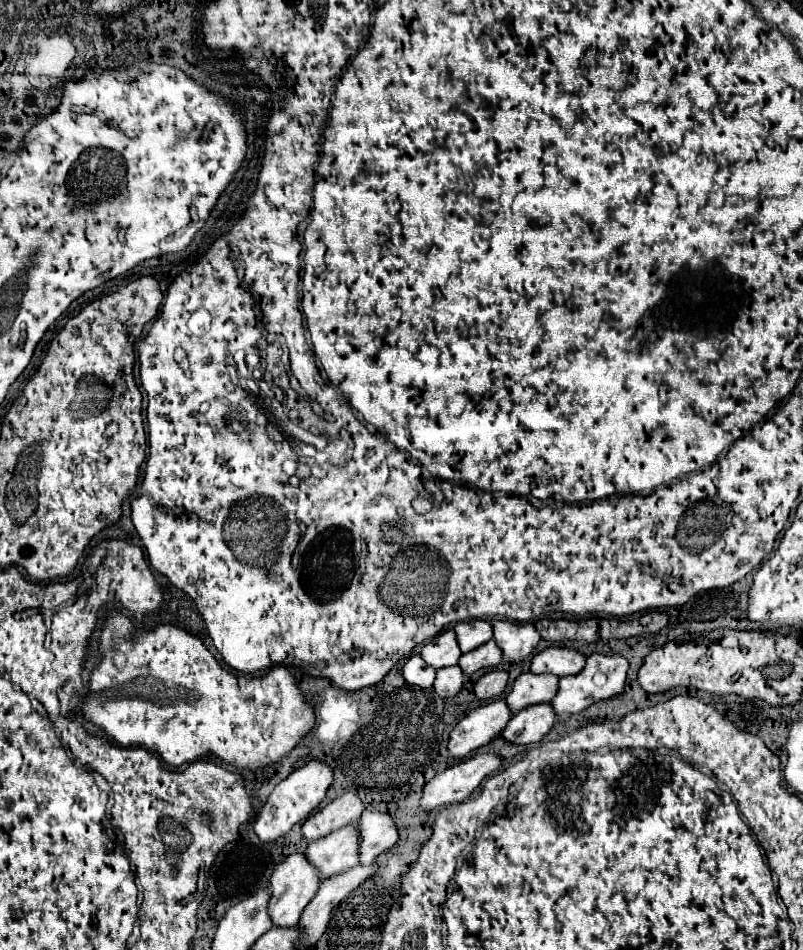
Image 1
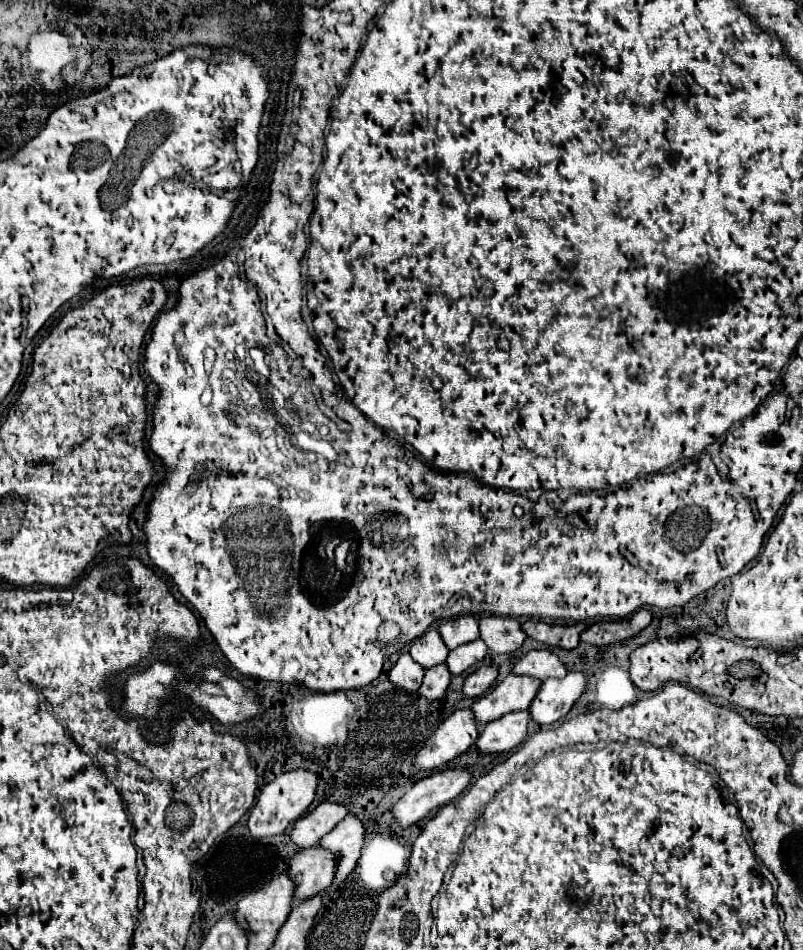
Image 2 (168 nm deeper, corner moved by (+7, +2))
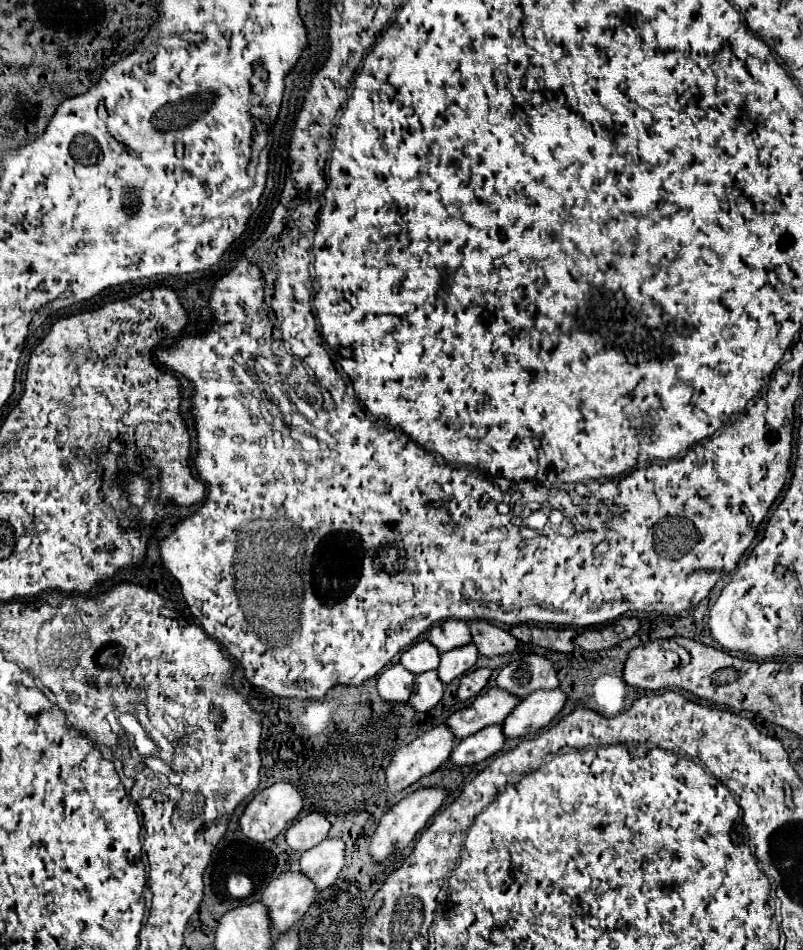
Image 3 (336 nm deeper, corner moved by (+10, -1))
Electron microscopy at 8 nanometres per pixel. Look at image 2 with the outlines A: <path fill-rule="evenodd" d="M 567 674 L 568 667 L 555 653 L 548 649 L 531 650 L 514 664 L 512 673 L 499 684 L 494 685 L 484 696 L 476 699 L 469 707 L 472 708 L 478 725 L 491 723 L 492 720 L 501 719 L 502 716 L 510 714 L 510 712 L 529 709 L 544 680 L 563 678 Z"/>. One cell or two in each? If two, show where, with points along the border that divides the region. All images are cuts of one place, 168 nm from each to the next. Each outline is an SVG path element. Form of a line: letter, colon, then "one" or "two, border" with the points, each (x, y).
A: two, border (512, 673), (530, 675), (542, 681)

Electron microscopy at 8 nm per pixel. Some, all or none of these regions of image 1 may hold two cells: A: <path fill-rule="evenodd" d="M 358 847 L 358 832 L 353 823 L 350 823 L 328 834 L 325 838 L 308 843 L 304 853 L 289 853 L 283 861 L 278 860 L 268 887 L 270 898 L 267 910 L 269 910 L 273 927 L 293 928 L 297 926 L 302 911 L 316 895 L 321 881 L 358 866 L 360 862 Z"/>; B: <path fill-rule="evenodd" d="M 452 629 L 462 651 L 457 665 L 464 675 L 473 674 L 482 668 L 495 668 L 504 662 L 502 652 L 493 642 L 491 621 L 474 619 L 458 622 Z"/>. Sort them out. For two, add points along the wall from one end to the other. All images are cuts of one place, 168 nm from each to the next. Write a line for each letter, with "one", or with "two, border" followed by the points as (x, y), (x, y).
A: two, border (303, 853), (305, 859), (317, 871), (321, 880)
B: two, border (492, 640), (489, 639), (479, 646), (462, 653)

